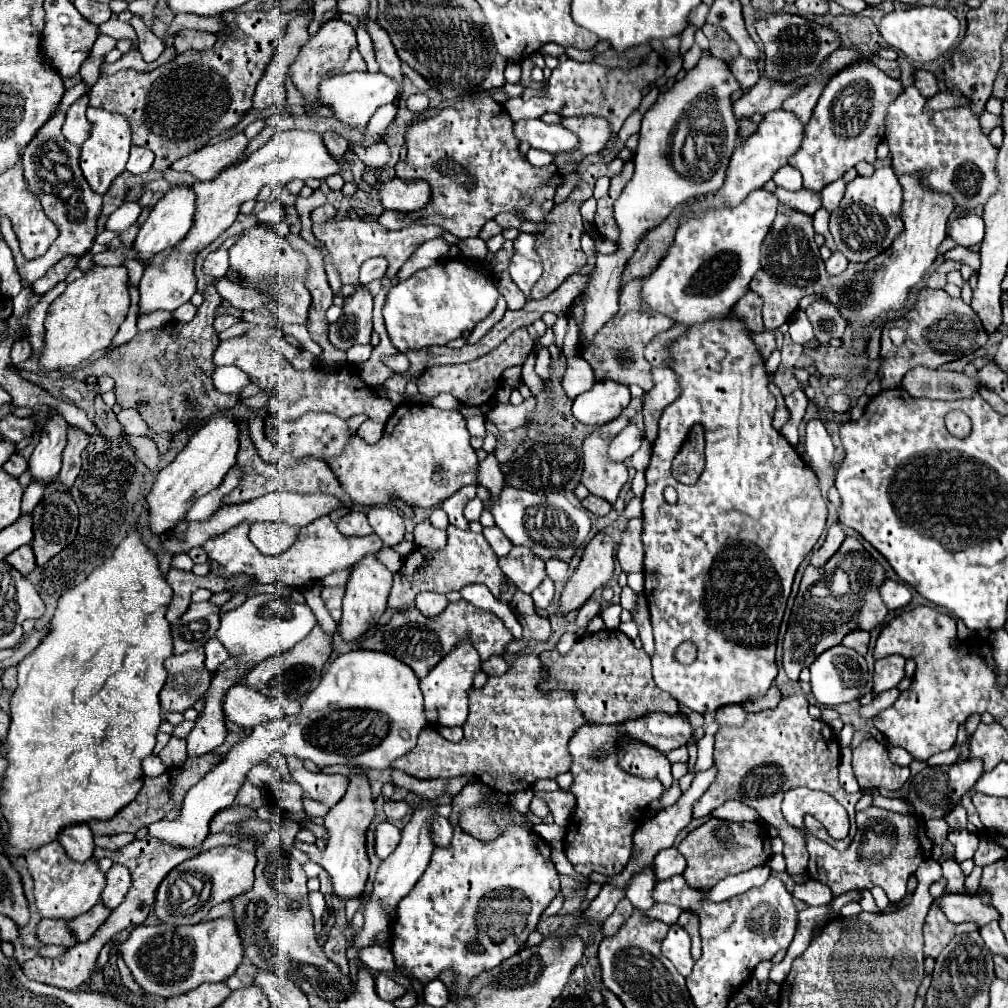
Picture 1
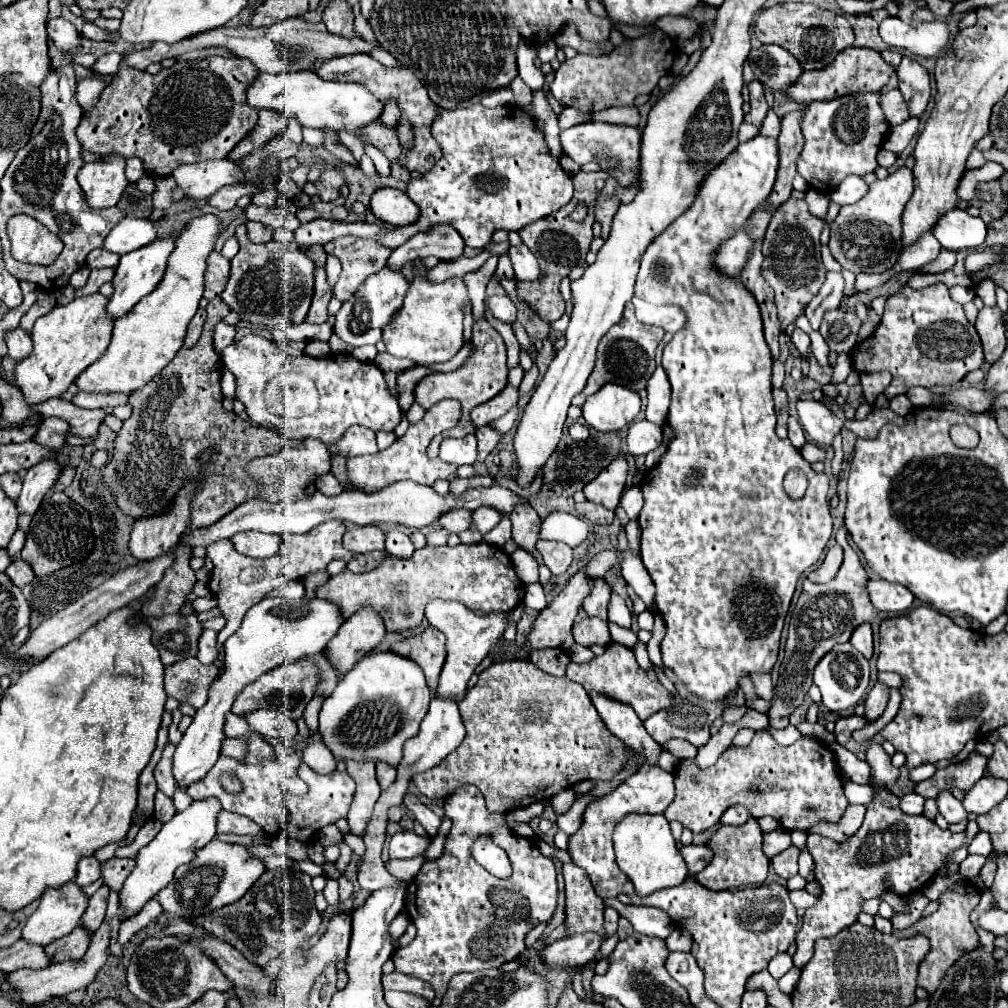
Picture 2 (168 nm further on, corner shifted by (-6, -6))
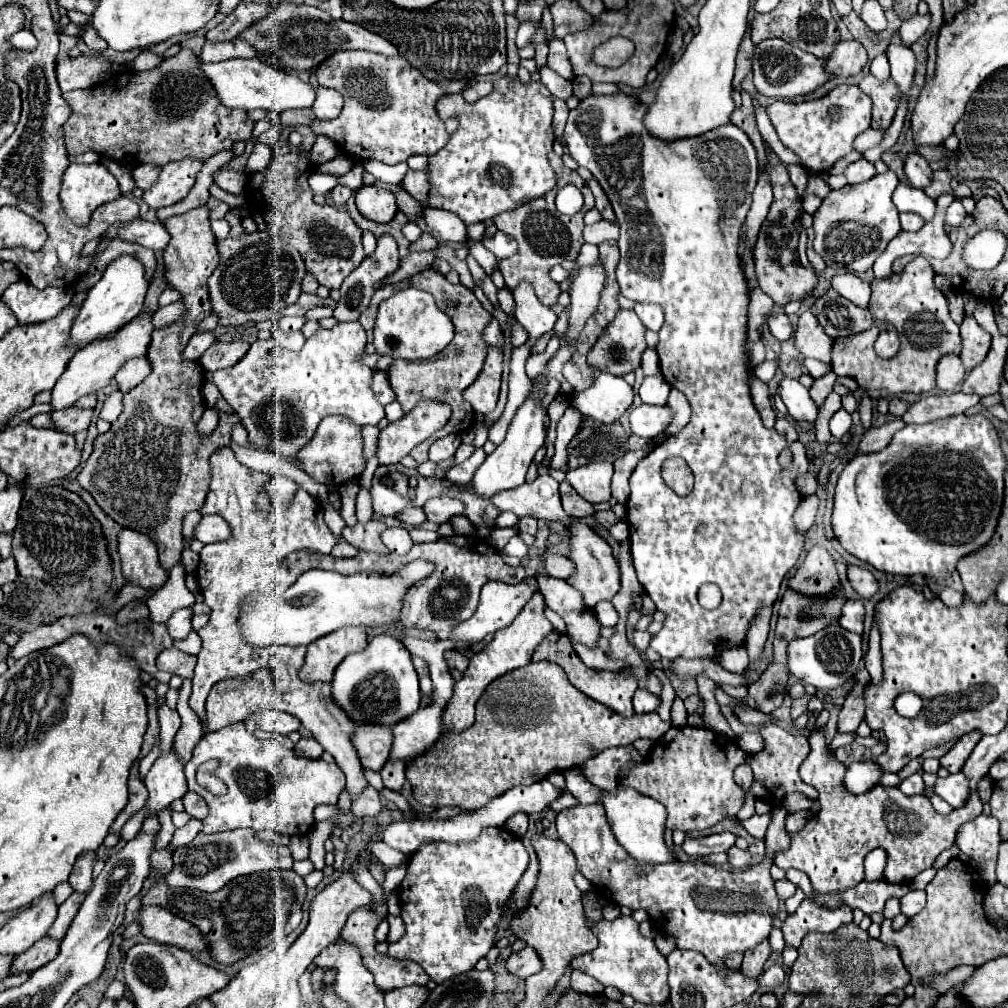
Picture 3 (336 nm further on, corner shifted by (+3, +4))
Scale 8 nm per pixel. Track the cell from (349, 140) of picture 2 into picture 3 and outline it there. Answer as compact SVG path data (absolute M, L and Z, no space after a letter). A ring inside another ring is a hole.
M316 68L311 69L309 82L316 92L316 102L312 104L316 118L336 118L342 110L342 96L336 96L334 90L320 86L316 77Z

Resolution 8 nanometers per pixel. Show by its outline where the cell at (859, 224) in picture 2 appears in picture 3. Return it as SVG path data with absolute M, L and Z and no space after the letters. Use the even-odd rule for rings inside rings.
M888 170L886 174L876 174L868 182L844 186L842 190L832 190L822 200L822 206L812 214L812 228L816 232L814 250L822 256L826 268L854 274L862 274L868 268L872 268L874 260L900 232L898 210L892 204L892 192L898 186L898 182L898 176L892 170Z

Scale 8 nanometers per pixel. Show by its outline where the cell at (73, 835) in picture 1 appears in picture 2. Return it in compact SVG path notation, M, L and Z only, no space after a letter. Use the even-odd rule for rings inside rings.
M87 856L87 858L81 858L79 860L79 870L77 870L77 878L75 878L75 882L79 886L91 884L99 876L101 876L101 872L99 872L99 862L97 862L95 856Z

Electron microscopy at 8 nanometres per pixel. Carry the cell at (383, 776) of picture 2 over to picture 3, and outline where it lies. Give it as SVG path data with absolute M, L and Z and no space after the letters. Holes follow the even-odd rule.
M356 724L352 740L360 764L368 770L380 770L390 756L394 734L392 728L378 728L378 724Z

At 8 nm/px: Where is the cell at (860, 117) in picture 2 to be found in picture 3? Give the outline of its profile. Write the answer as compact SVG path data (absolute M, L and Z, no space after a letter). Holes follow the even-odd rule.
M842 84L818 100L798 104L776 100L766 108L766 112L782 144L802 158L804 168L814 172L826 172L838 158L852 152L854 138L870 126L872 100L858 86Z

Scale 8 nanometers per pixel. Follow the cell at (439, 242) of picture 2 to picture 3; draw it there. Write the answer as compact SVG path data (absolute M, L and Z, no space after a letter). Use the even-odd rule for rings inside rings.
M426 208L424 218L428 226L434 228L442 236L442 240L460 242L460 244L466 242L466 224L462 224L462 220L454 216L452 212L438 210L438 208Z

